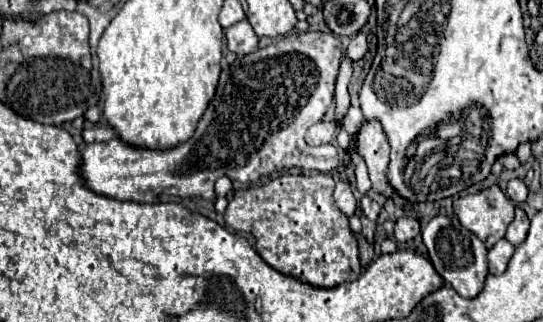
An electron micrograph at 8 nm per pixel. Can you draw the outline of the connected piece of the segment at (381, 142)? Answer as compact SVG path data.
M376 121L364 123L362 131L358 133L358 153L364 157L364 161L368 165L372 189L386 197L392 197L402 207L408 205L408 201L404 201L400 195L392 193L392 187L386 181L390 149L388 149L388 139L384 137L384 133L380 133L380 125L376 125Z

